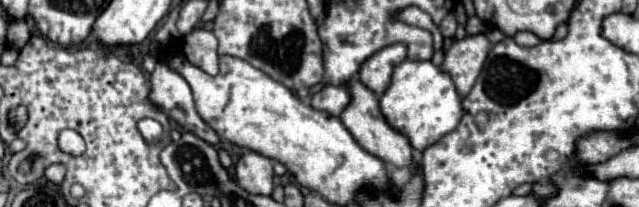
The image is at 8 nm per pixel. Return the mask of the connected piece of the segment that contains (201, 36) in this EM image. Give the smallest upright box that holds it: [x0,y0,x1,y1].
[183,29,219,75]

